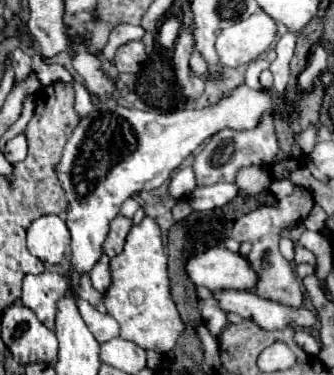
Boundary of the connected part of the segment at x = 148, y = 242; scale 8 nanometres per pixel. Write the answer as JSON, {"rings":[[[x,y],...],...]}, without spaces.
{"rings":[[[145,216],[141,224],[131,228],[125,240],[125,250],[111,258],[111,274],[113,282],[103,294],[103,302],[107,312],[119,322],[121,338],[131,340],[145,350],[155,350],[157,354],[171,352],[181,332],[185,332],[185,322],[169,292],[167,256],[163,252],[159,226],[153,218]]]}

